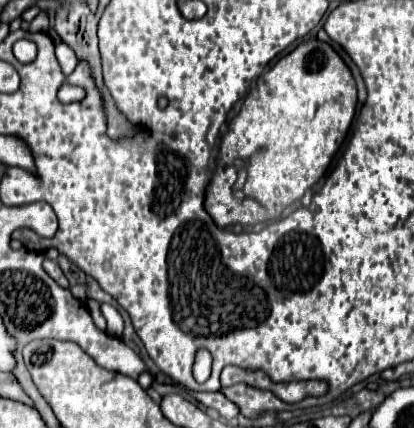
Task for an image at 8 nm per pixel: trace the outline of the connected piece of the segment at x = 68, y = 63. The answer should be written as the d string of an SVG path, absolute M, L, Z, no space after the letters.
M58 43L58 45L56 45L56 57L58 57L58 61L60 61L62 71L64 71L66 75L70 75L70 73L74 71L76 63L78 63L74 51L72 51L66 43Z

